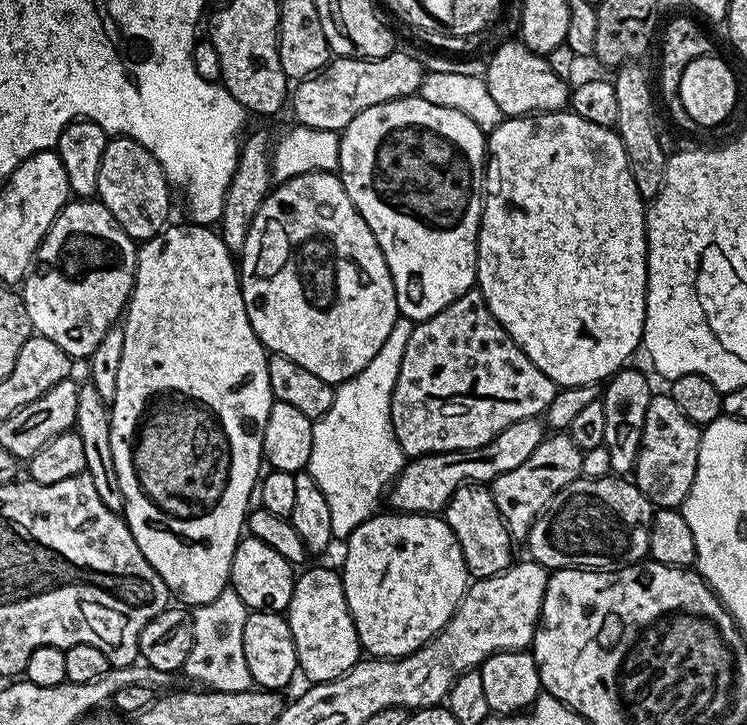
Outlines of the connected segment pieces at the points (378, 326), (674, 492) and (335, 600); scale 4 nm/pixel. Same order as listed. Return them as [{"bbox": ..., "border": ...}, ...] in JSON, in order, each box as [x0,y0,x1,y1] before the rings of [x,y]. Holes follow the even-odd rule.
[{"bbox":[238,172,398,386],"border":[[[307,172],[293,180],[277,183],[269,191],[250,226],[250,234],[246,234],[244,249],[238,253],[238,275],[240,293],[244,299],[246,314],[250,318],[250,326],[256,337],[264,344],[265,349],[269,353],[285,356],[298,362],[298,366],[310,370],[310,374],[318,374],[318,378],[322,378],[322,382],[333,386],[346,383],[366,367],[370,358],[374,358],[374,354],[378,354],[382,342],[386,342],[386,337],[390,334],[390,330],[394,330],[394,322],[398,319],[396,291],[392,275],[386,266],[386,258],[382,254],[370,226],[366,226],[366,222],[360,211],[354,206],[354,202],[350,202],[339,175],[330,172]],[[339,260],[344,260],[345,266],[348,267],[348,273],[345,276],[340,273]]]},{"bbox":[634,395,701,509],"border":[[[653,395],[646,410],[642,442],[634,469],[634,483],[656,508],[679,509],[690,494],[694,474],[698,470],[701,431],[701,425],[686,418],[686,414],[678,410],[671,395]]]},{"bbox":[286,568,362,684],"border":[[[308,568],[304,573],[296,576],[296,585],[292,591],[292,597],[286,609],[286,619],[290,626],[290,634],[294,638],[296,647],[296,663],[299,671],[304,672],[308,682],[312,684],[325,684],[327,680],[336,680],[344,676],[361,659],[362,649],[358,630],[354,626],[354,618],[348,609],[344,582],[339,571],[332,568]]]}]

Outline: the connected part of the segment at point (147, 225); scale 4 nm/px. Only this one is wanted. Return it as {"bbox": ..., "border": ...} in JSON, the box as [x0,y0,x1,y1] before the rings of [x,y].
{"bbox":[96,136,170,242],"border":[[[112,136],[109,139],[102,154],[102,166],[98,166],[96,196],[130,239],[143,242],[164,231],[169,223],[168,192],[170,185],[162,166],[154,154],[146,150],[146,146],[134,142],[128,136]]]}

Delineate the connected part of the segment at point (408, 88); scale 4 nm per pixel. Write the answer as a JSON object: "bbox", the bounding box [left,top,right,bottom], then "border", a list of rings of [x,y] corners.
{"bbox":[290,50,426,133],"border":[[[394,50],[386,58],[363,60],[360,56],[336,56],[328,65],[299,81],[290,92],[290,108],[296,115],[295,123],[314,132],[339,133],[362,110],[378,106],[382,102],[397,100],[399,96],[414,96],[419,93],[426,68],[408,52]]]}

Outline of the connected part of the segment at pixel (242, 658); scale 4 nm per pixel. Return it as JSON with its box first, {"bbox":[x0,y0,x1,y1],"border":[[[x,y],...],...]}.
{"bbox":[183,586,253,692],"border":[[[231,586],[209,604],[201,604],[192,612],[194,622],[194,646],[190,646],[190,658],[186,658],[183,675],[193,680],[193,685],[203,686],[213,692],[246,692],[253,687],[250,666],[246,666],[246,650],[242,646],[242,634],[250,609],[238,598]]]}

